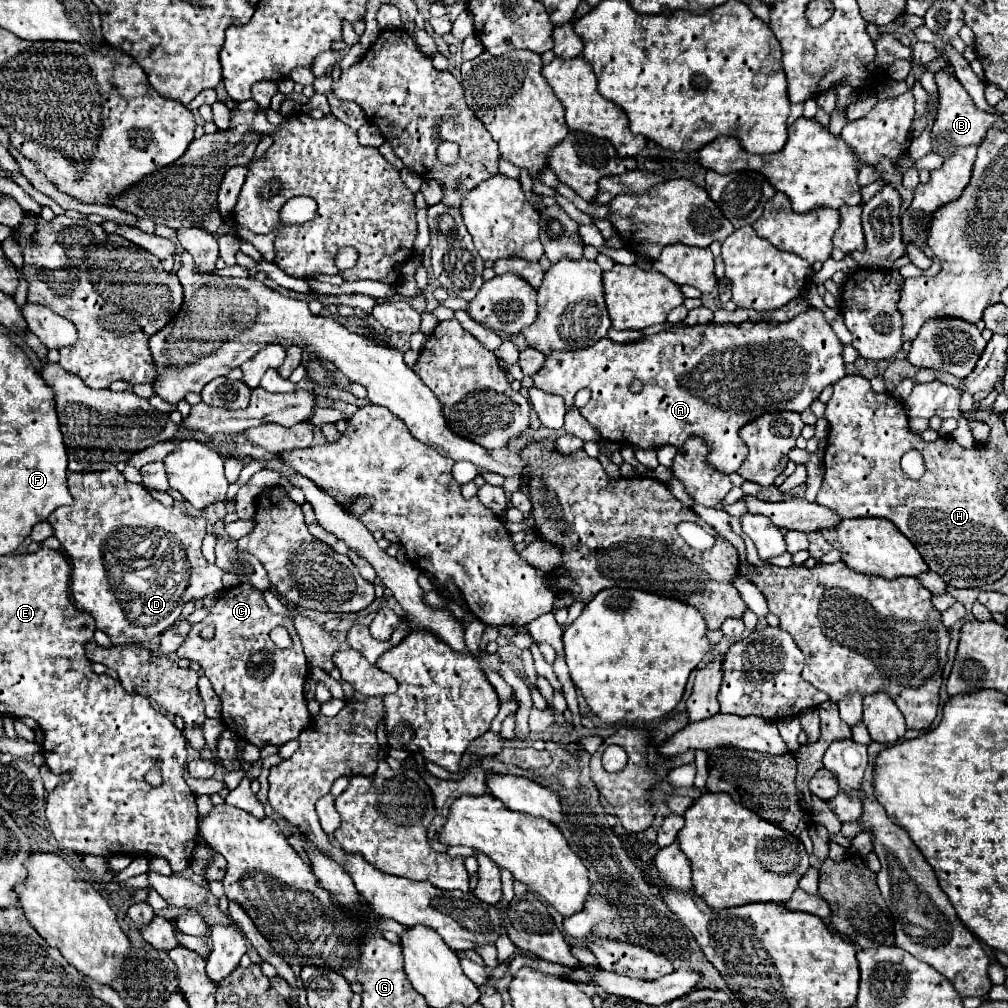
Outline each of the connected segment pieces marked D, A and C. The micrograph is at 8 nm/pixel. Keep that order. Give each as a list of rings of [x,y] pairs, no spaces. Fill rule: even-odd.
[[[117,468],[103,472],[71,472],[69,490],[75,496],[75,502],[57,508],[47,520],[73,566],[71,596],[75,608],[93,614],[97,628],[109,638],[121,636],[139,642],[153,640],[181,616],[181,610],[189,600],[199,600],[223,588],[223,570],[211,566],[201,554],[201,542],[207,534],[205,518],[187,516],[177,506],[165,508],[141,484],[125,480]]]
[[[811,308],[783,324],[695,324],[645,336],[633,344],[619,344],[611,338],[603,338],[583,350],[549,354],[543,368],[533,376],[533,382],[535,388],[543,392],[563,396],[567,410],[575,408],[575,394],[581,388],[589,388],[591,400],[579,408],[579,412],[603,440],[619,446],[631,444],[633,448],[659,448],[665,444],[681,448],[687,438],[703,438],[709,446],[707,464],[723,474],[731,474],[743,464],[747,454],[747,444],[739,438],[739,430],[765,412],[803,412],[809,408],[825,386],[845,376],[841,350],[843,346],[825,316],[817,308]],[[635,380],[643,382],[643,390],[637,394],[631,392],[631,382]]]
[[[239,584],[239,586],[229,588],[229,590],[223,590],[221,598],[211,608],[209,616],[205,620],[201,620],[199,624],[193,624],[187,640],[177,650],[177,656],[193,660],[201,666],[201,672],[209,678],[209,682],[213,684],[213,690],[221,698],[221,718],[223,718],[225,726],[235,736],[239,736],[247,742],[253,742],[259,748],[265,744],[281,746],[281,744],[297,738],[301,734],[301,730],[311,722],[311,714],[307,710],[307,702],[305,702],[305,694],[303,694],[303,686],[305,686],[305,678],[307,678],[307,660],[305,660],[305,654],[301,648],[299,634],[295,632],[291,618],[273,614],[269,610],[269,606],[265,604],[263,596],[249,584]],[[205,626],[215,628],[215,636],[211,640],[201,638],[201,630]],[[275,626],[285,626],[289,630],[289,634],[293,638],[291,648],[279,650],[271,642],[269,632]]]

